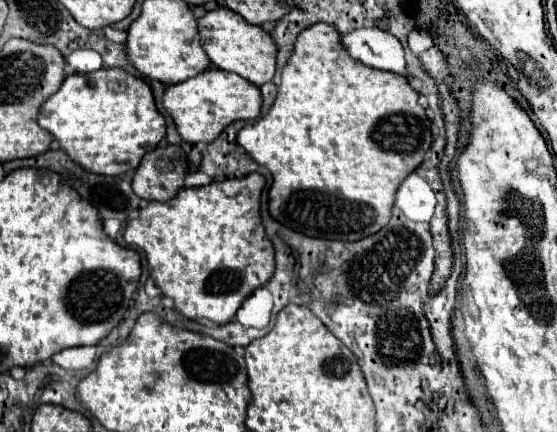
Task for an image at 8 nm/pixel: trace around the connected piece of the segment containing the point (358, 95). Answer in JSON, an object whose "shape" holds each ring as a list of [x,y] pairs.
{"shape":[[[314,24],[310,28],[306,28],[298,40],[296,40],[296,48],[292,58],[288,60],[284,72],[282,72],[282,84],[276,96],[276,102],[272,106],[272,110],[268,112],[268,116],[256,120],[254,124],[246,124],[240,132],[238,132],[238,144],[250,154],[250,158],[262,166],[266,166],[272,176],[272,188],[270,188],[270,214],[272,218],[276,218],[280,224],[302,232],[306,236],[314,236],[314,238],[330,238],[330,240],[350,240],[356,242],[360,238],[372,236],[378,230],[382,230],[386,226],[386,222],[392,216],[392,206],[394,206],[394,198],[396,198],[396,190],[402,184],[402,180],[412,174],[424,160],[426,152],[432,146],[432,132],[428,126],[428,116],[426,116],[426,108],[422,108],[418,104],[418,92],[408,84],[408,78],[402,74],[394,74],[394,72],[384,72],[384,70],[374,70],[370,66],[364,66],[362,62],[354,60],[346,48],[342,46],[340,40],[340,32],[330,26],[330,24]]]}

